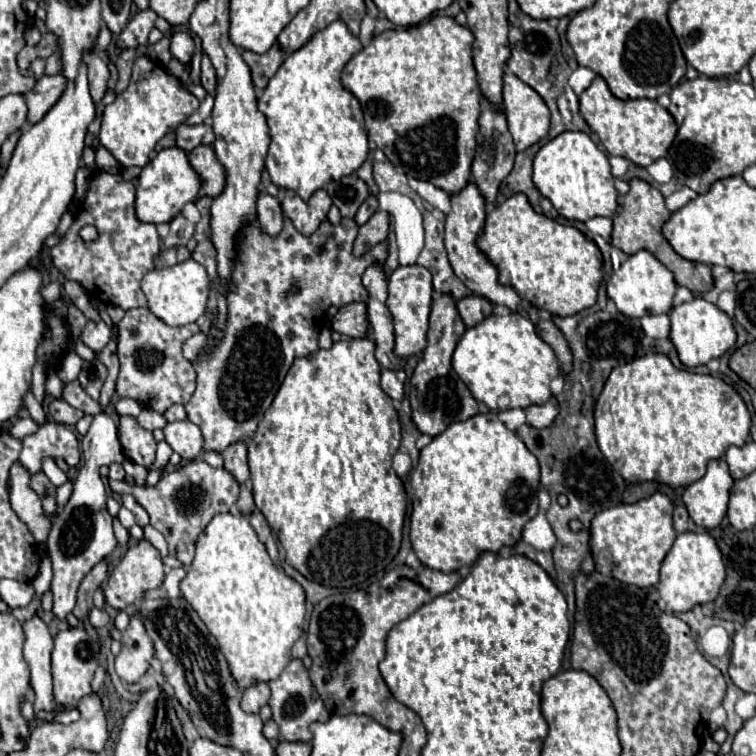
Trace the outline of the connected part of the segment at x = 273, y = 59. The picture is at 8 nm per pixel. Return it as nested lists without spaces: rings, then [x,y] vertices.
[[[278,43],[264,55],[258,55],[252,51],[244,51],[242,55],[244,55],[244,61],[248,63],[248,67],[252,71],[252,81],[254,81],[254,87],[258,91],[262,91],[268,85],[268,81],[272,79],[272,75],[278,71],[278,67],[284,61],[284,51]]]

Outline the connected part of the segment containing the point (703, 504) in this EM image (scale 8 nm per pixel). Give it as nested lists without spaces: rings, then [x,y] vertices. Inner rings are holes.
[[[714,459],[708,463],[706,475],[686,487],[682,501],[696,525],[706,529],[720,525],[728,511],[732,483],[734,479],[728,471],[728,463],[724,459]]]

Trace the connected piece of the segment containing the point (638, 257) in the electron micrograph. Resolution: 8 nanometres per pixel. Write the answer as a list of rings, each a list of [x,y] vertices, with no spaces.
[[[638,251],[630,255],[620,269],[608,281],[608,297],[616,303],[618,311],[630,318],[641,318],[644,315],[660,315],[672,309],[672,299],[676,293],[676,281],[668,267],[664,267],[650,251]]]

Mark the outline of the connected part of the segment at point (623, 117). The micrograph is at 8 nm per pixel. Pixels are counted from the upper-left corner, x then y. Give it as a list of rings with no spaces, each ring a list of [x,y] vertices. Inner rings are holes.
[[[596,77],[592,85],[580,95],[580,113],[592,131],[600,135],[602,145],[610,155],[620,155],[630,159],[640,167],[648,167],[660,157],[666,157],[668,147],[672,145],[678,125],[668,109],[658,105],[652,99],[634,99],[622,101],[614,97],[602,77]]]

